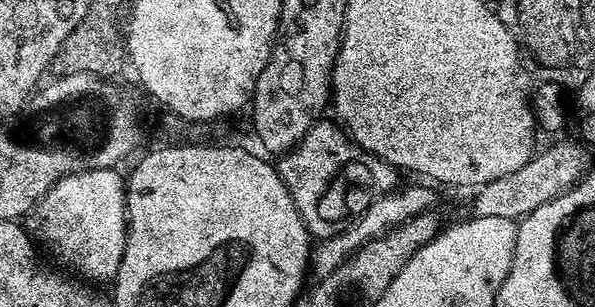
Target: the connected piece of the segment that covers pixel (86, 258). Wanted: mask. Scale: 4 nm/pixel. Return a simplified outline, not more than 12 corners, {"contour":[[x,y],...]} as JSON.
{"contour":[[62,177],[26,216],[57,264],[115,280],[128,236],[126,179]]}

